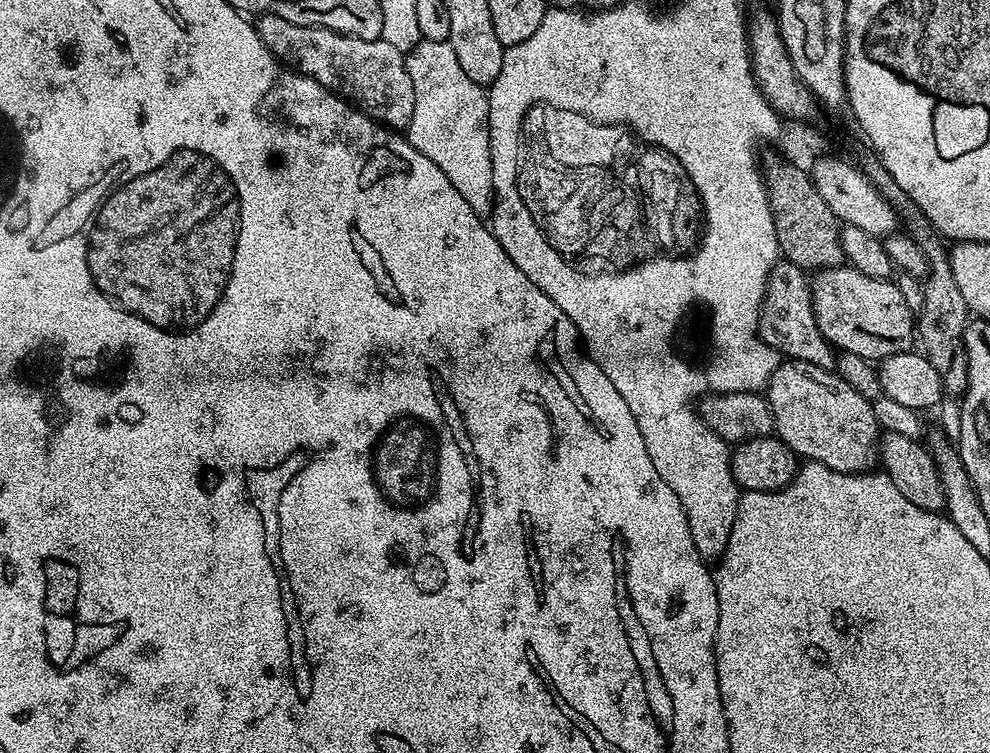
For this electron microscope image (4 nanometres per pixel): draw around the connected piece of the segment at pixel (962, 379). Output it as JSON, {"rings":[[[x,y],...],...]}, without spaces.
{"rings":[[[872,158],[866,167],[866,174],[872,179],[872,185],[879,190],[882,198],[890,202],[890,206],[896,212],[896,219],[902,225],[903,231],[915,242],[926,254],[928,259],[928,275],[924,277],[924,297],[922,298],[922,310],[918,314],[914,328],[918,333],[918,344],[923,355],[928,357],[930,366],[938,370],[938,378],[942,378],[942,386],[949,397],[963,397],[968,388],[968,359],[966,358],[966,346],[964,345],[964,331],[970,319],[970,313],[966,306],[966,298],[962,298],[958,291],[958,282],[954,282],[954,270],[950,270],[948,262],[949,251],[944,248],[944,243],[938,235],[932,223],[918,210],[918,206],[894,182],[894,178],[886,170],[886,166],[880,163],[879,159]]]}

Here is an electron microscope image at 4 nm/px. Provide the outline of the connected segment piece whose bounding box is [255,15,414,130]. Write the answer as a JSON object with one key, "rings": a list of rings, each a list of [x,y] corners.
{"rings":[[[261,15],[255,26],[262,42],[281,65],[314,78],[347,100],[353,108],[365,112],[371,120],[377,120],[386,128],[404,130],[410,118],[414,118],[414,82],[410,78],[408,62],[405,53],[390,46],[390,42],[383,38],[363,40],[357,36],[344,36],[329,28],[302,26],[277,16]]]}

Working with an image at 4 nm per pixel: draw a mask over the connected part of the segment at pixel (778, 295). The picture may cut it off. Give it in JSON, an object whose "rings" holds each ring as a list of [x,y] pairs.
{"rings":[[[786,259],[777,260],[768,275],[768,289],[764,291],[764,305],[760,307],[758,332],[766,339],[767,345],[789,361],[801,360],[829,370],[837,367],[837,353],[822,330],[818,330],[809,273]]]}

